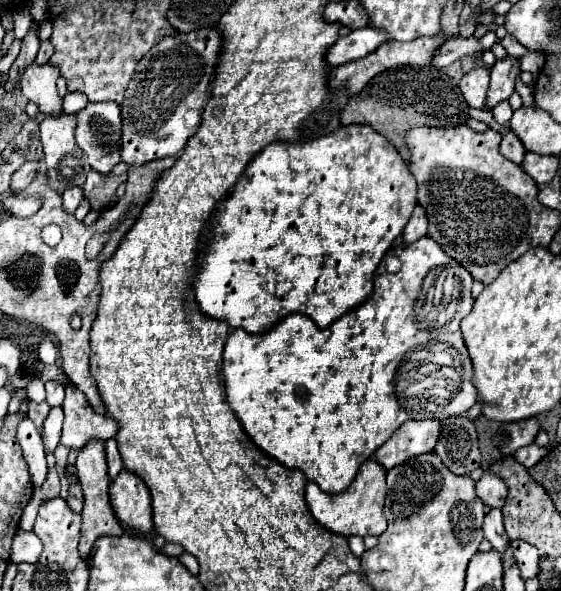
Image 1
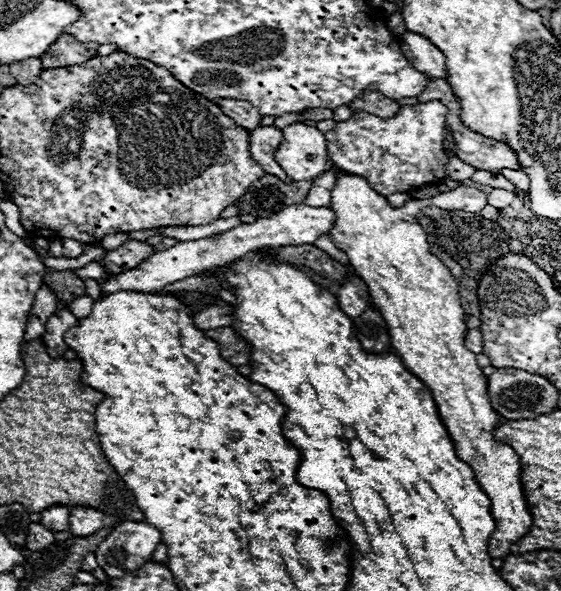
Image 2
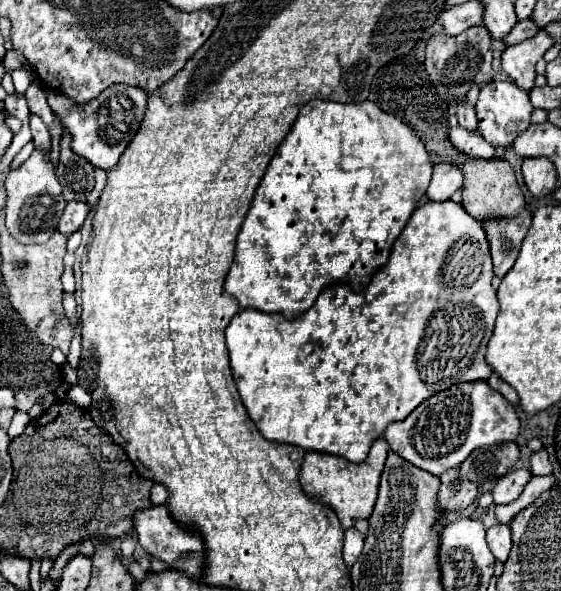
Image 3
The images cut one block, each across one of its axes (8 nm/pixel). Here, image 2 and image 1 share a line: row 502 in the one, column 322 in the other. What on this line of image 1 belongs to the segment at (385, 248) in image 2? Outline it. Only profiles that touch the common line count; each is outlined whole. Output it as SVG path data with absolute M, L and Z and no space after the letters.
M368 460L364 466L360 466L352 486L344 494L324 494L316 484L306 486L306 504L326 530L340 534L340 536L380 536L386 530L386 518L384 518L384 498L386 498L386 470L374 462Z

